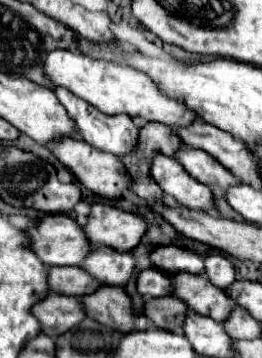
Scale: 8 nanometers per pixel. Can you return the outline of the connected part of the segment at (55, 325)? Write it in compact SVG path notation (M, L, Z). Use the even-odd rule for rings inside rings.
M49 293L43 301L31 307L31 313L37 317L41 331L53 339L75 327L75 323L85 317L79 299L59 293Z

